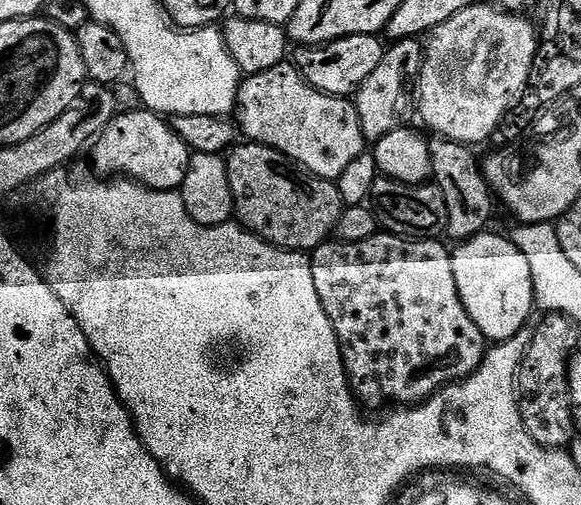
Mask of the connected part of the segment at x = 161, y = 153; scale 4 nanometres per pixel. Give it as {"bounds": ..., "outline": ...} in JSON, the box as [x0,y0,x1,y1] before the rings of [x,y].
{"bounds":[93,107,192,191],"outline":[[[145,107],[134,113],[119,112],[94,142],[93,153],[95,174],[129,179],[160,191],[181,190],[192,156],[184,139],[176,135],[173,124],[165,116],[152,113]]]}

